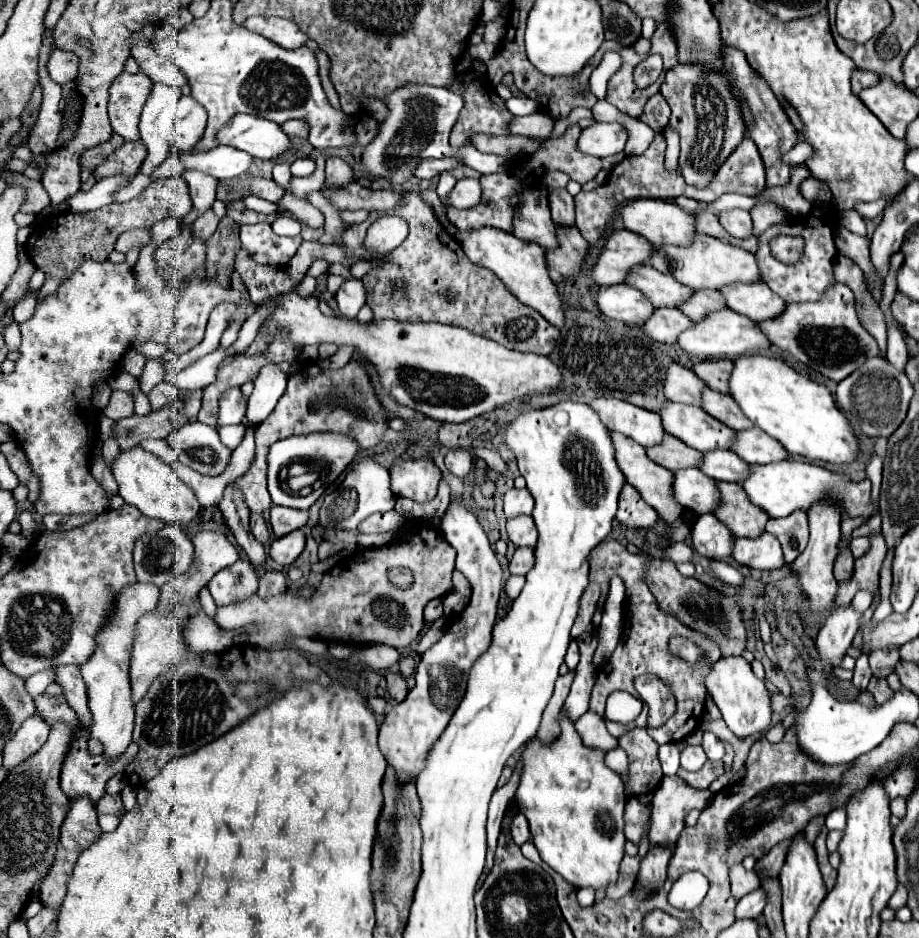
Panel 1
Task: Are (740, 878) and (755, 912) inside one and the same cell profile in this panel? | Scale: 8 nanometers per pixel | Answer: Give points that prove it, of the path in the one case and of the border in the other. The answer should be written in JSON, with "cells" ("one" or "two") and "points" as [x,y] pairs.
{"cells":"two","points":[[737,902],[740,901],[742,897],[748,895],[748,893],[752,893],[752,891],[757,891],[759,888],[761,888]]}

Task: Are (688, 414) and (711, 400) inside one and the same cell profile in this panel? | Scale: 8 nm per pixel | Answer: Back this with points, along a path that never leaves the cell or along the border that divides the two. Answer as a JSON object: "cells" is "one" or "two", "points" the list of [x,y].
{"cells":"two","points":[[701,406],[708,415],[727,425],[735,432]]}

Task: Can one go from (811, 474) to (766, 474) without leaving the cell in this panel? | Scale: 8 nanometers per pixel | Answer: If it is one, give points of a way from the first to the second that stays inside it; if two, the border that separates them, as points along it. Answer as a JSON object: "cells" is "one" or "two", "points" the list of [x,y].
{"cells":"one","points":[[806,484]]}

